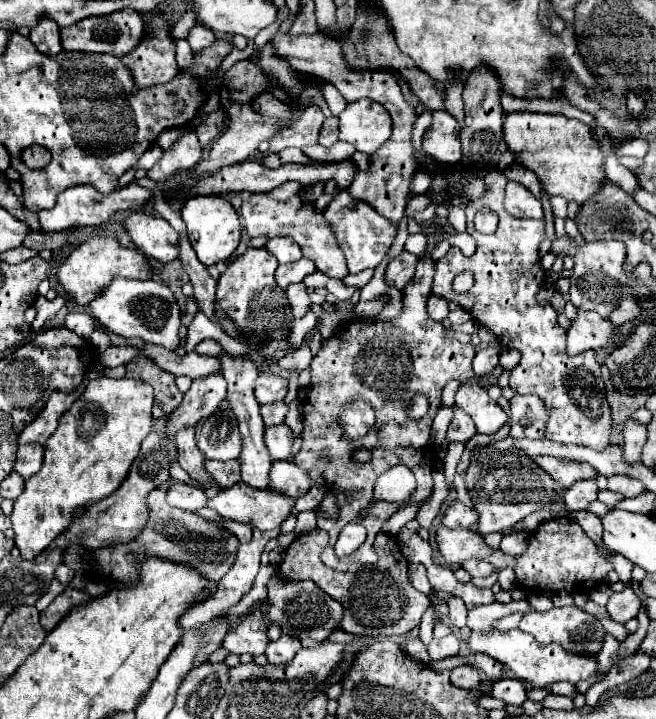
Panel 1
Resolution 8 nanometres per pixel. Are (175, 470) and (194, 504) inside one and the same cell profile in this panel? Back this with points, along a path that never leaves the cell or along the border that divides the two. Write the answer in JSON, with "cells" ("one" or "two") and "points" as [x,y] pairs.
{"cells":"two","points":[[171,482],[188,484],[189,486],[194,486],[195,488],[200,488],[201,491],[204,491]]}

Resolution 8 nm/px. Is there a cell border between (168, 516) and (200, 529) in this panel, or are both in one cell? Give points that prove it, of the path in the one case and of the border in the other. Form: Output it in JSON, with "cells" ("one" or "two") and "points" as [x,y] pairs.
{"cells":"one","points":[[184,518]]}

